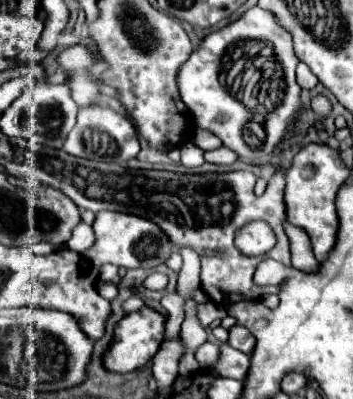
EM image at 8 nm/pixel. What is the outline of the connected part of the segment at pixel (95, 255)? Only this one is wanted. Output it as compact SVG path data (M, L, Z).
M100 211L94 219L94 245L82 253L94 267L100 267L104 263L112 263L116 267L142 267L142 269L152 269L168 259L172 253L172 245L166 239L166 235L148 219L134 217L134 215L120 215L116 211Z

